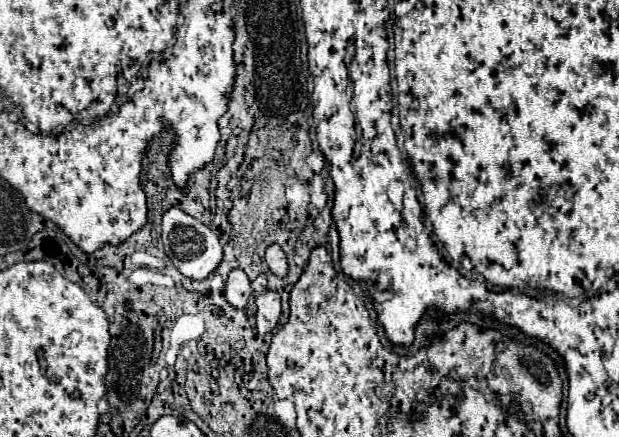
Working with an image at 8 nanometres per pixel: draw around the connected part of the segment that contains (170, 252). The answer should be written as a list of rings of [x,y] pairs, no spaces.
[[[177,205],[169,207],[163,213],[163,225],[161,225],[163,233],[163,245],[165,245],[165,253],[171,259],[171,263],[189,279],[205,279],[209,273],[213,273],[217,269],[217,265],[223,259],[223,249],[219,243],[219,237],[201,221],[197,221],[195,217],[187,215],[185,211],[181,211]]]

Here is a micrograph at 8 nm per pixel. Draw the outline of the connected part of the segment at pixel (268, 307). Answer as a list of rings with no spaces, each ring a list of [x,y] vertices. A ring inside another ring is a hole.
[[[267,291],[255,299],[257,303],[257,331],[265,335],[273,331],[281,317],[281,299],[277,291]]]

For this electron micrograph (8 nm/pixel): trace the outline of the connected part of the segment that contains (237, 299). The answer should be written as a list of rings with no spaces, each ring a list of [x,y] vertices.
[[[233,269],[229,273],[227,279],[227,287],[225,287],[225,299],[233,305],[233,307],[245,307],[249,297],[251,297],[253,289],[251,289],[251,281],[245,275],[243,269]]]

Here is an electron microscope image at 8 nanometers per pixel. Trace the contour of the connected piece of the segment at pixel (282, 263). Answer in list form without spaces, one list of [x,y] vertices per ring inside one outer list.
[[[269,245],[267,247],[265,261],[267,261],[267,267],[271,269],[271,273],[275,273],[277,277],[285,277],[287,275],[287,257],[281,251],[279,245]]]

